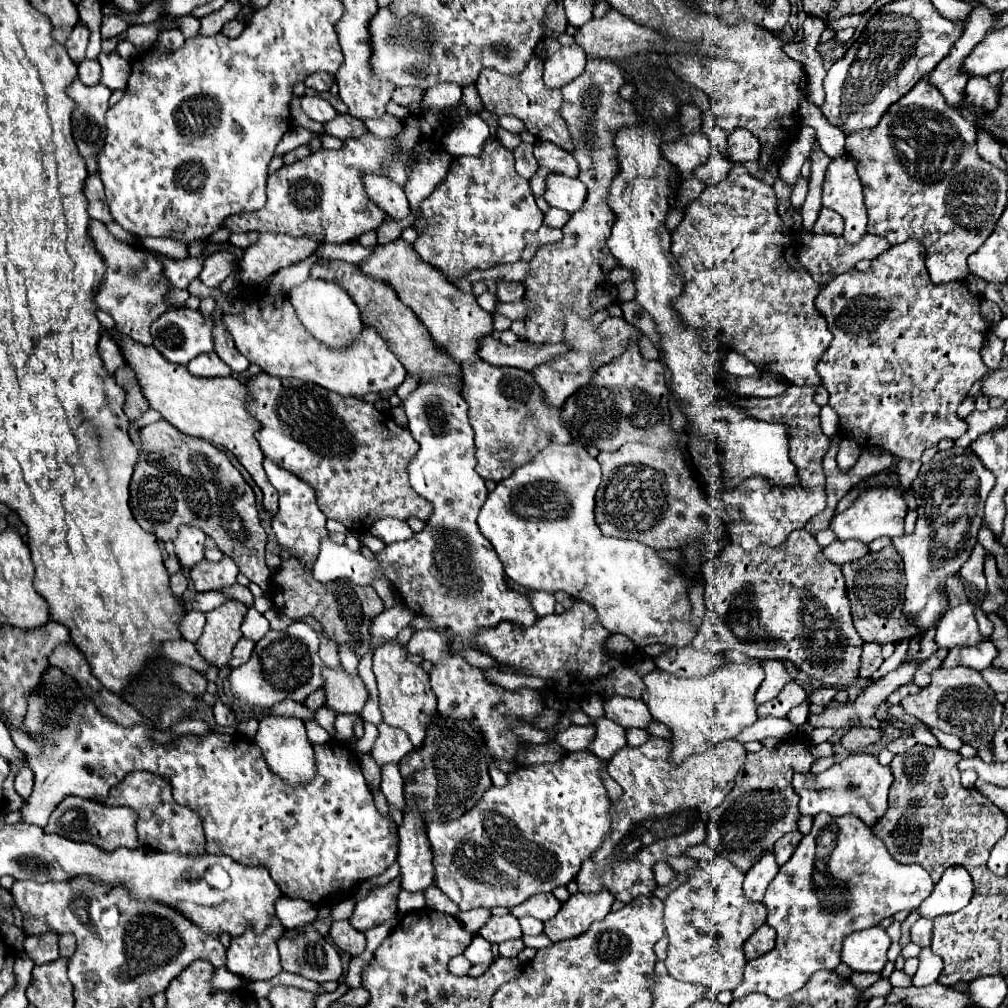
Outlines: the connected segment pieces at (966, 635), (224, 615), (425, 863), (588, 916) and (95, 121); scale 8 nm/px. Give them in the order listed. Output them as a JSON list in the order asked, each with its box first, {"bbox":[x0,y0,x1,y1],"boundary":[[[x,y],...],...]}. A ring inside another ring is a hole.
[{"bbox":[935,602,983,648],"boundary":[[[971,602],[959,604],[949,608],[939,622],[935,642],[939,648],[953,648],[953,646],[975,646],[983,642],[975,620],[975,606]]]},{"bbox":[197,600,247,668],"boundary":[[[229,600],[219,608],[207,612],[203,636],[197,640],[197,652],[209,660],[209,664],[221,668],[229,662],[233,644],[241,640],[241,622],[247,614],[247,606],[239,600]]]},{"bbox":[399,806,433,892],"boundary":[[[407,806],[403,826],[399,828],[399,866],[401,888],[407,892],[423,892],[433,884],[433,854],[425,834],[425,822],[415,806]]]},{"bbox":[543,890,615,942],"boundary":[[[605,890],[593,896],[583,896],[577,892],[561,906],[555,918],[545,922],[543,934],[547,934],[553,942],[577,938],[585,934],[593,922],[603,920],[609,914],[613,900],[615,898]]]},{"bbox":[67,78,111,172],"boundary":[[[79,78],[67,88],[69,98],[75,102],[71,114],[73,138],[79,148],[79,156],[85,160],[87,172],[97,172],[97,154],[105,144],[105,112],[109,108],[111,90],[103,84],[85,86]]]}]

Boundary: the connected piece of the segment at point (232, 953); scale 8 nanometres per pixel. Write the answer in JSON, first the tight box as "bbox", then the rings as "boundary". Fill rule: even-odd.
{"bbox":[227,918,285,980],"boundary":[[[277,918],[261,936],[247,928],[241,938],[231,940],[231,946],[227,950],[227,968],[237,976],[247,976],[249,980],[269,980],[277,976],[281,972],[277,940],[283,932],[285,928]]]}

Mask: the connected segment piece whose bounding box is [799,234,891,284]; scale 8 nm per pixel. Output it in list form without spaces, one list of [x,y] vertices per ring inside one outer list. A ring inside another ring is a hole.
[[[811,234],[811,236],[803,236],[801,250],[799,250],[799,262],[813,276],[813,280],[817,280],[817,284],[827,284],[829,280],[833,280],[833,276],[839,276],[845,270],[851,270],[859,260],[877,258],[889,246],[891,246],[889,242],[885,242],[885,240],[881,240],[879,236],[873,236],[873,234],[865,234],[865,240],[861,240],[861,244],[857,244],[857,248],[849,248],[849,244],[845,244],[843,236]]]

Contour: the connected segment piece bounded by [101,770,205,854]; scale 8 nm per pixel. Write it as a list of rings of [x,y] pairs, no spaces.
[[[129,772],[117,786],[113,786],[105,800],[107,806],[129,806],[137,814],[135,830],[139,840],[159,852],[181,852],[181,854],[201,854],[205,852],[205,836],[201,818],[185,806],[179,806],[171,796],[171,784],[167,778],[153,774],[153,772]]]

